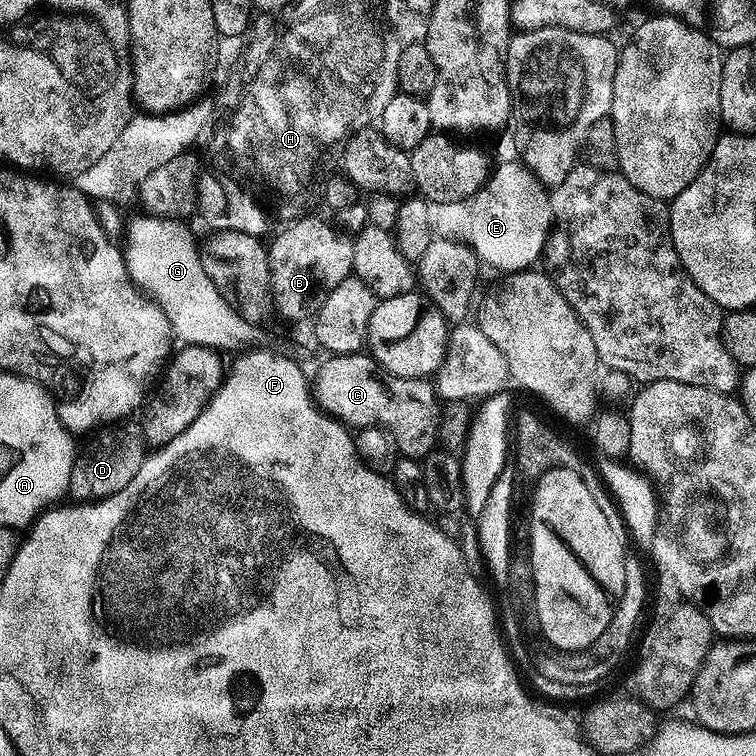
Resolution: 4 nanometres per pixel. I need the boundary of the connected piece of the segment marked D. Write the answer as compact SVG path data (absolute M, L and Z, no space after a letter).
M139 424L108 426L95 433L86 450L81 449L72 463L67 497L73 503L92 503L118 493L138 474L146 455L143 427Z

